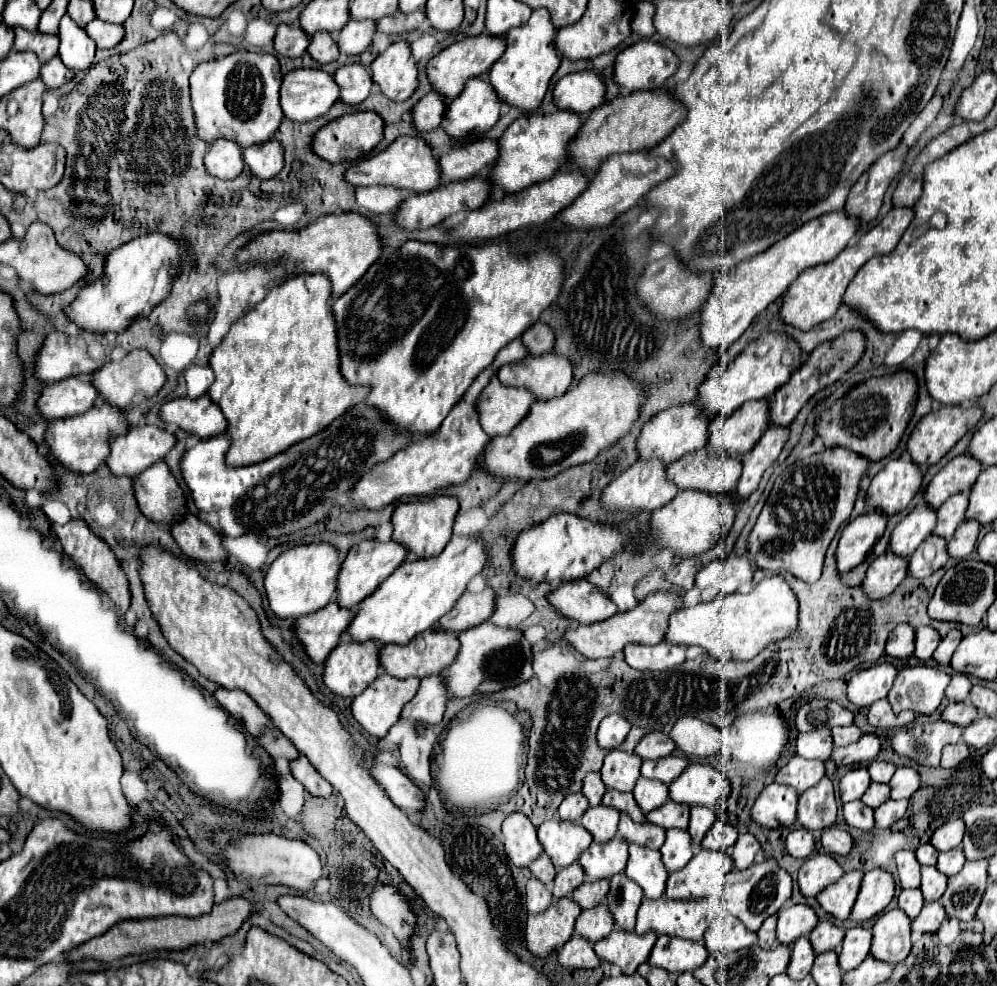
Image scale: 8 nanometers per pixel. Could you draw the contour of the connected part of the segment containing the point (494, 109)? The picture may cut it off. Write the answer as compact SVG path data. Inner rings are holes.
M484 77L468 79L464 91L448 103L442 129L452 139L460 139L470 133L486 133L498 121L500 107L502 101Z

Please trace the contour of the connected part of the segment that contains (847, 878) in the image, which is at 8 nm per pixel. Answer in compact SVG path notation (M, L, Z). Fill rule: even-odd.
M848 871L844 877L840 877L836 883L828 885L816 899L820 903L820 907L832 915L838 921L846 921L856 895L860 891L860 881L862 881L862 873L860 871Z

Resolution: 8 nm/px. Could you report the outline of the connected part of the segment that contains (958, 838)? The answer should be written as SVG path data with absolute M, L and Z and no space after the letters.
M952 819L944 823L930 839L930 845L936 847L936 851L950 851L962 843L964 837L964 823L962 819Z

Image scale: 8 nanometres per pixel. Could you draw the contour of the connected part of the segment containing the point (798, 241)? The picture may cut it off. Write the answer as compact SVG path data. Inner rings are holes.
M844 211L828 213L810 223L804 223L780 243L774 243L764 253L742 261L726 279L716 279L712 291L700 309L700 341L704 347L718 349L730 347L750 327L750 323L770 305L774 299L786 293L790 283L806 269L830 263L858 233L858 223L846 217Z

